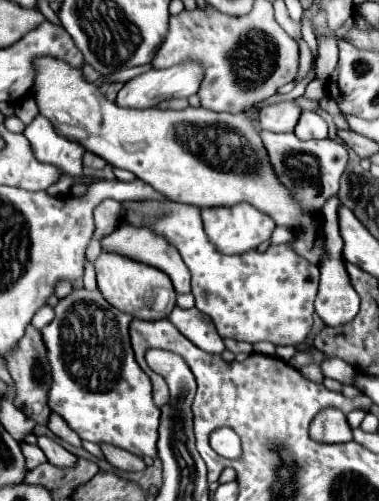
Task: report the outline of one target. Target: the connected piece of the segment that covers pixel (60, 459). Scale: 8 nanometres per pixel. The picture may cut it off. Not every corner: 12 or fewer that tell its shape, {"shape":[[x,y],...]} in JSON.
{"shape":[[45,435],[37,445],[47,461],[57,467],[71,467],[77,459],[65,447]]}

